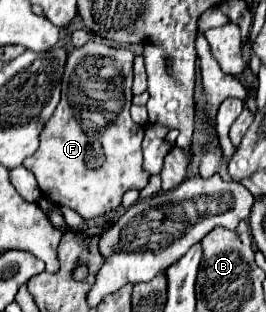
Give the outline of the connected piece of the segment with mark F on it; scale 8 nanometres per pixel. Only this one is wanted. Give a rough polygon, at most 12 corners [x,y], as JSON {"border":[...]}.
{"border":[[71,50],[23,162],[85,220],[141,190],[133,54]]}

